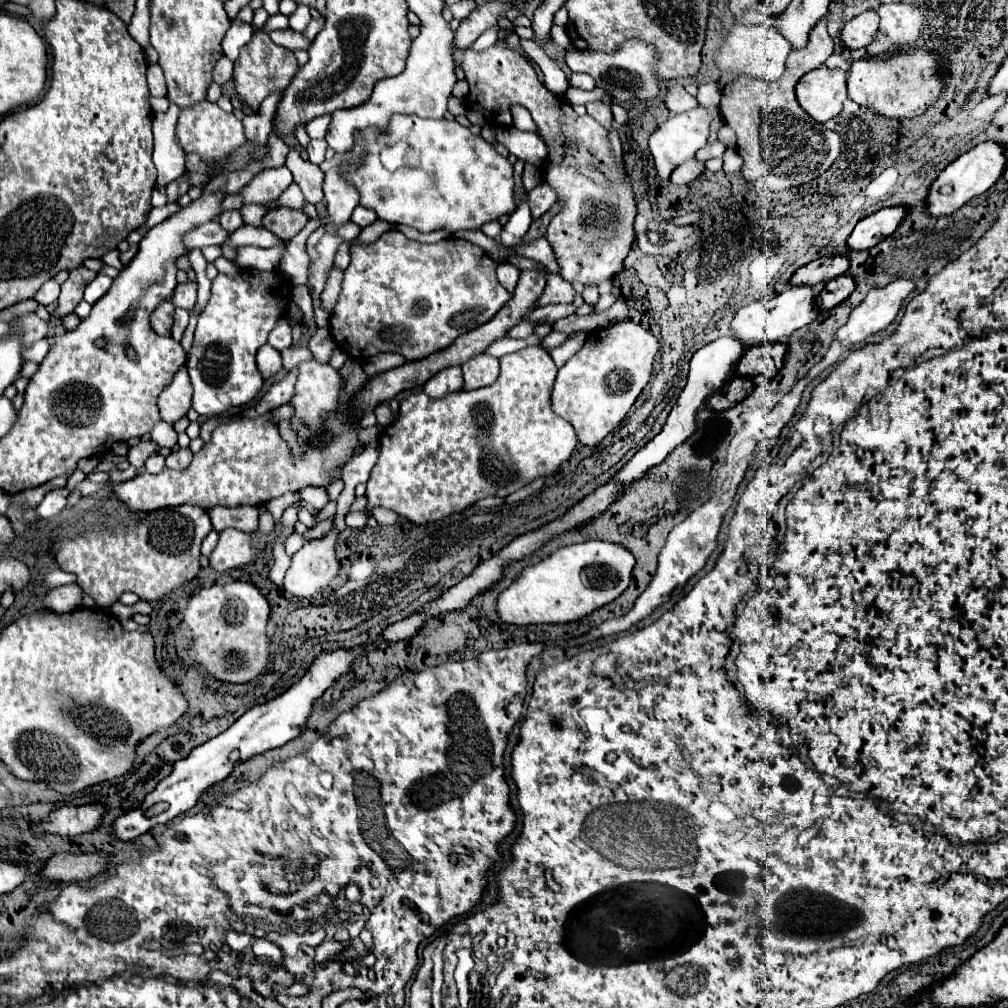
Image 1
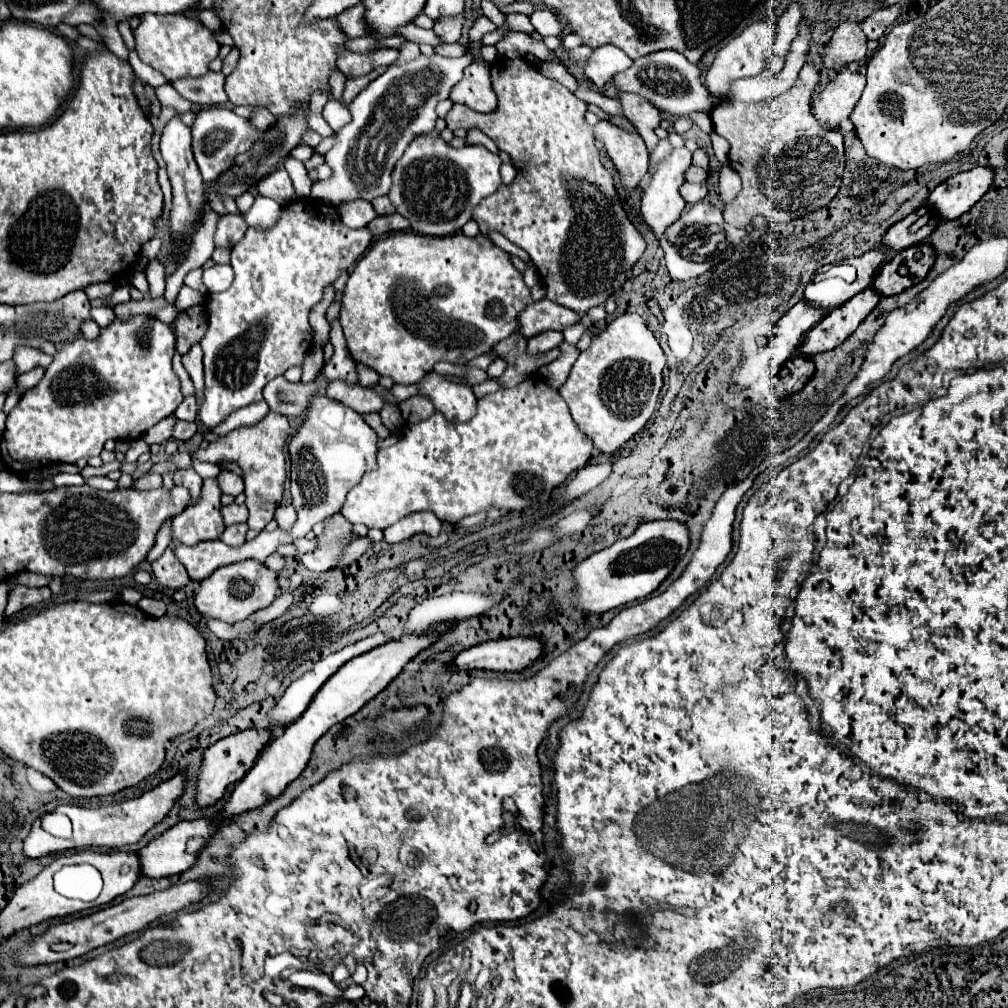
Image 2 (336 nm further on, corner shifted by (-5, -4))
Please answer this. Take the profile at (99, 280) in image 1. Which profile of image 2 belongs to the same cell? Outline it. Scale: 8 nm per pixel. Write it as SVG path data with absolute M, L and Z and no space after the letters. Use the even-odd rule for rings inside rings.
M122 285L122 287L116 287L116 291L110 295L110 297L106 297L104 301L108 303L108 307L114 307L114 305L118 305L118 303L124 303L124 301L128 301L130 299L130 285Z

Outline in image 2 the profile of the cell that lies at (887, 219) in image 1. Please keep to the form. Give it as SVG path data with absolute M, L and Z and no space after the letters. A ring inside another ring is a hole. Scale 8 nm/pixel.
M974 167L938 185L930 193L928 205L936 209L942 219L956 219L968 213L968 209L972 209L972 205L976 205L976 201L980 201L980 197L988 193L988 187L992 187L992 183L994 169Z

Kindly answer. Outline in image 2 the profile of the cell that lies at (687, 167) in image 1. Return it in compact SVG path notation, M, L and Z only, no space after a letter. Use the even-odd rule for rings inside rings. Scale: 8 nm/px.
M684 183L680 187L680 195L686 203L698 203L708 195L708 187L706 183Z

